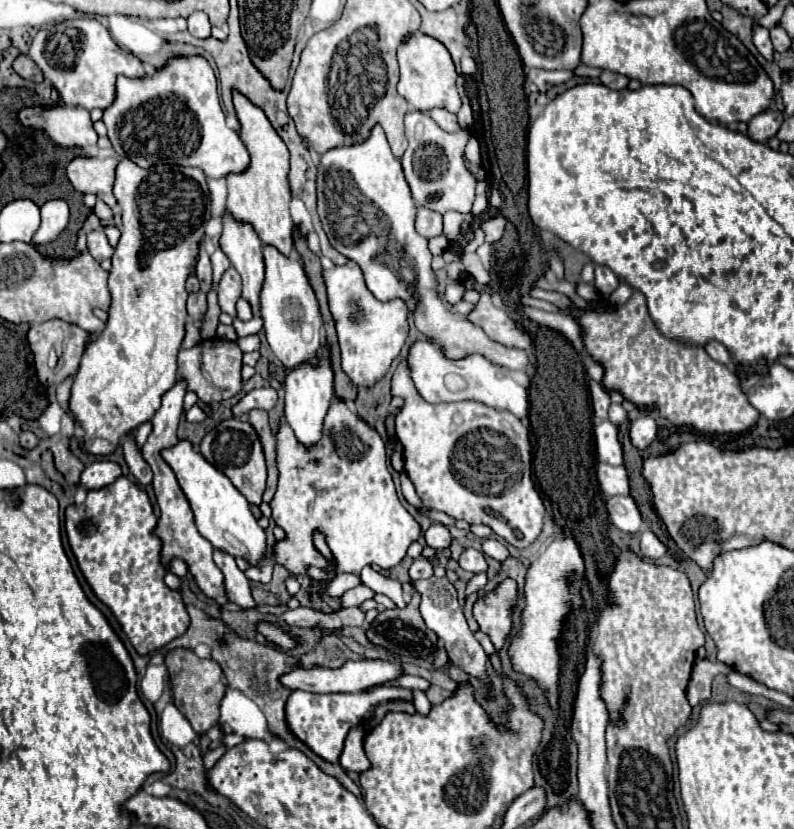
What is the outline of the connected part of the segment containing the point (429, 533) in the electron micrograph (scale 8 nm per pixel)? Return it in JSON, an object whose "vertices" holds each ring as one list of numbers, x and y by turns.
{"vertices":[[432,522,432,526,424,532,424,538,426,538,426,544,432,548,444,548,444,546,450,546,452,542,448,528,440,522]]}

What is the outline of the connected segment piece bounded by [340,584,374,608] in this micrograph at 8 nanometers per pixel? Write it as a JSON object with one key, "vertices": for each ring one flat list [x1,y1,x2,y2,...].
{"vertices":[[360,584,360,586,344,592,340,596,340,600,342,600,342,606,348,608,348,606,360,606,364,600,370,600,372,596,374,596,374,592,370,588,366,588,364,584]]}

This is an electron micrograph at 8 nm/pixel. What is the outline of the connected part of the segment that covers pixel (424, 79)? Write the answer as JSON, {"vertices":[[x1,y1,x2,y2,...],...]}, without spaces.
{"vertices":[[414,32,408,40,404,40,404,44,400,44,398,62,400,62,398,92,410,102,410,106,422,112,428,112,434,106,446,108,455,114,460,110,460,96,456,92,458,74,448,48,440,44,440,40,424,32]]}

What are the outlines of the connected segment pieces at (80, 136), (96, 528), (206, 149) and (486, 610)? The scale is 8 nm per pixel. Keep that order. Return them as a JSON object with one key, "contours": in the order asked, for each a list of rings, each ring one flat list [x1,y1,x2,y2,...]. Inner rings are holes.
{"contours":[[[66,104,22,108,18,112,18,120,26,128,40,128,42,132,48,132,48,136,64,148,86,148,96,146,98,142,98,134,86,108,70,108]],[[120,476,116,482,88,492,84,504,66,508,66,534,76,562,92,586,94,594,114,612,138,654,154,652,170,640,182,636,188,628,188,612,180,594,164,584,166,568,160,564,160,540,154,536,156,514,148,494,130,478]],[[184,54,172,56,162,68,156,68,152,74,140,78,118,76,116,78,116,100,104,110,102,116,108,138,120,158,128,158,142,168,158,164,178,164,178,166,196,166,208,178,220,178,230,172,246,170,250,156,238,134,226,126,224,112,220,108,216,92,216,76,204,56]],[[504,578,494,590,482,594,472,612,480,630,488,634,494,644,494,654,490,656,492,668,502,674,502,660,500,650,506,646,508,636,512,634,512,608,518,602,518,586,512,578]]]}

